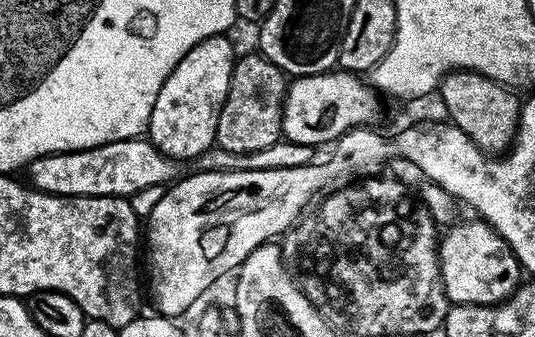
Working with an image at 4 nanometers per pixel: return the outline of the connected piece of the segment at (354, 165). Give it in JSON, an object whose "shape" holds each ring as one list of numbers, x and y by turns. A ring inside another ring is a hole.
{"shape":[[365,126,363,128,352,128,344,136,341,137,340,143,333,147,333,154,327,160,327,162,315,161,313,163,307,164,306,166,296,166,296,167,280,167,278,170,248,170,248,171,206,171,206,170,196,170,196,173,183,179,181,177,178,181,175,181,166,191,164,197,158,201,154,210,146,218,146,250,150,252,150,268,152,270,151,288,154,300,156,302,157,313,162,316,167,316,169,319,175,319,181,317,186,308,190,304,194,303,197,298,203,295,207,295,217,284,217,282,225,279,228,272,232,273,239,269,241,262,243,262,246,257,257,249,258,246,265,244,267,242,273,241,275,238,281,237,285,234,289,228,293,226,300,219,300,217,305,213,305,208,313,196,313,194,318,194,320,192,336,192,339,193,345,188,349,187,355,180,356,176,370,176,373,175,377,169,383,171,387,167,387,160,390,156,390,151,388,148,390,146,389,140,374,131,373,127]]}

